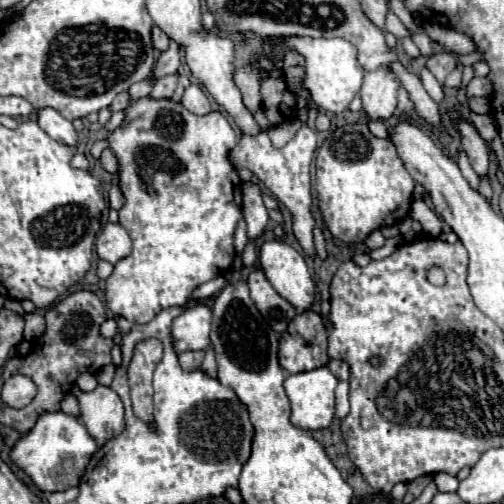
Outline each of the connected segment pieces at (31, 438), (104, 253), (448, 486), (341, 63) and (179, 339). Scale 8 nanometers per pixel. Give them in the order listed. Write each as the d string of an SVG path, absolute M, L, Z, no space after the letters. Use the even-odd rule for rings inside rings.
M52 412L42 414L36 426L12 446L10 460L30 476L38 490L62 492L72 486L78 486L80 476L84 474L84 468L96 450L96 440L88 434L80 418L68 416L64 412Z
M108 222L96 238L98 256L110 264L116 264L124 256L128 256L130 250L132 250L132 240L120 224Z
M446 472L434 474L432 480L434 480L434 484L438 486L440 492L454 492L454 490L458 488L458 484L460 484L456 476L450 476L450 474L446 474Z
M300 36L286 38L284 46L300 52L306 58L304 86L312 92L314 104L318 104L320 110L332 114L344 112L350 106L352 98L358 94L364 78L364 68L356 60L356 48L344 38L300 38Z
M204 304L188 306L176 320L172 320L172 344L176 354L186 350L206 350L210 346L212 312Z

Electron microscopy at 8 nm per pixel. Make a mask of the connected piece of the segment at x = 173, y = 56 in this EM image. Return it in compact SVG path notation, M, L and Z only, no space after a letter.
M170 40L170 46L166 52L160 54L158 62L156 62L156 68L154 68L154 76L156 78L162 78L166 74L174 74L180 66L180 54L182 54L182 46L180 42L176 40Z

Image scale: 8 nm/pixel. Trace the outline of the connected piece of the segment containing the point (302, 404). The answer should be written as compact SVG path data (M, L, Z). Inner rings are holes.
M324 366L284 380L290 398L290 422L302 430L328 428L334 418L334 390L338 380Z

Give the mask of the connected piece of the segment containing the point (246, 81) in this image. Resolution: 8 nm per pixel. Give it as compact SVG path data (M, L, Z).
M244 64L244 66L234 74L236 88L240 88L244 106L246 106L250 112L256 112L256 110L262 108L262 96L260 96L260 86L258 86L262 78L264 78L264 72L260 72L258 68L254 68L252 64Z

